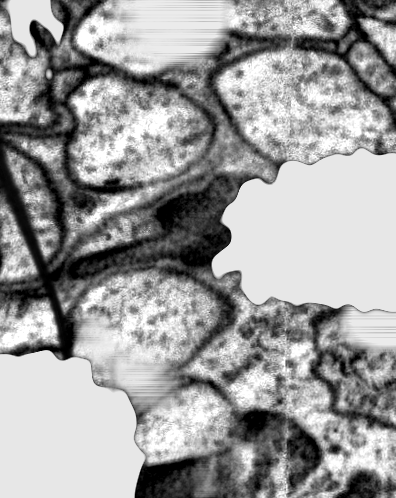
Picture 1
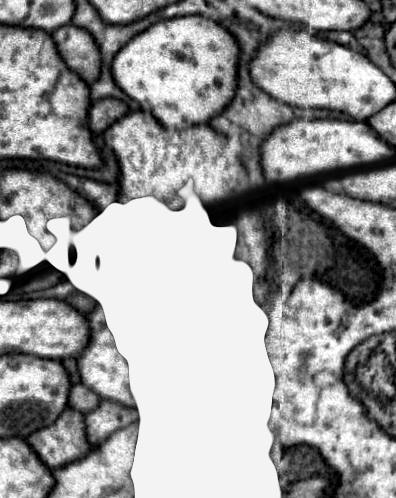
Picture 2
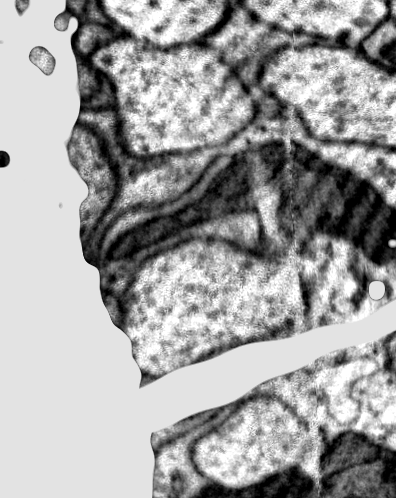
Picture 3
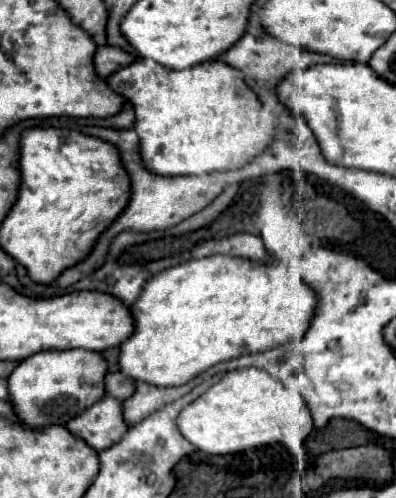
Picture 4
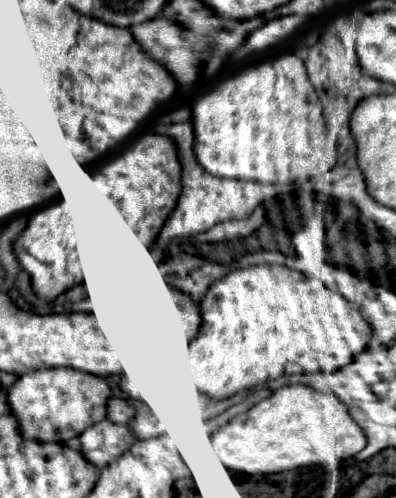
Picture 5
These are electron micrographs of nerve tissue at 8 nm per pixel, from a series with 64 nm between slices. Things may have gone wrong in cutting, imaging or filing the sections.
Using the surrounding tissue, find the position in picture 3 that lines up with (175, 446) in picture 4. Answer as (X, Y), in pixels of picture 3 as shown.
(198, 477)

